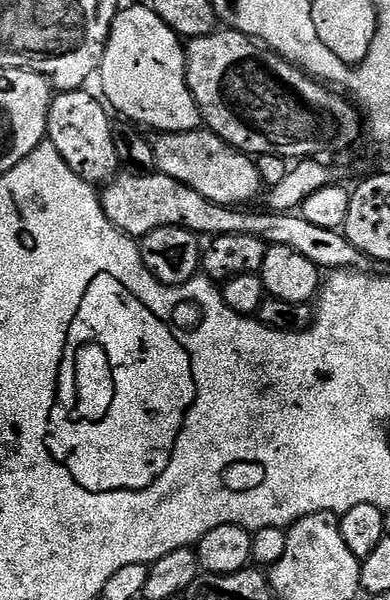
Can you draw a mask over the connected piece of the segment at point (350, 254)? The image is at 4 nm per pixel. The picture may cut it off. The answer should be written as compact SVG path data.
M123 172L114 180L106 183L101 190L103 211L107 219L118 230L130 234L138 240L144 234L153 232L159 226L184 226L200 236L218 236L221 234L252 234L268 246L284 246L293 248L293 252L301 252L305 260L313 260L320 271L334 272L336 270L362 271L369 259L353 244L349 244L346 234L317 228L317 224L309 224L302 213L288 212L277 214L273 210L262 209L253 214L242 214L242 209L234 206L218 206L213 200L205 200L201 192L173 180L169 176L152 172L136 174Z

